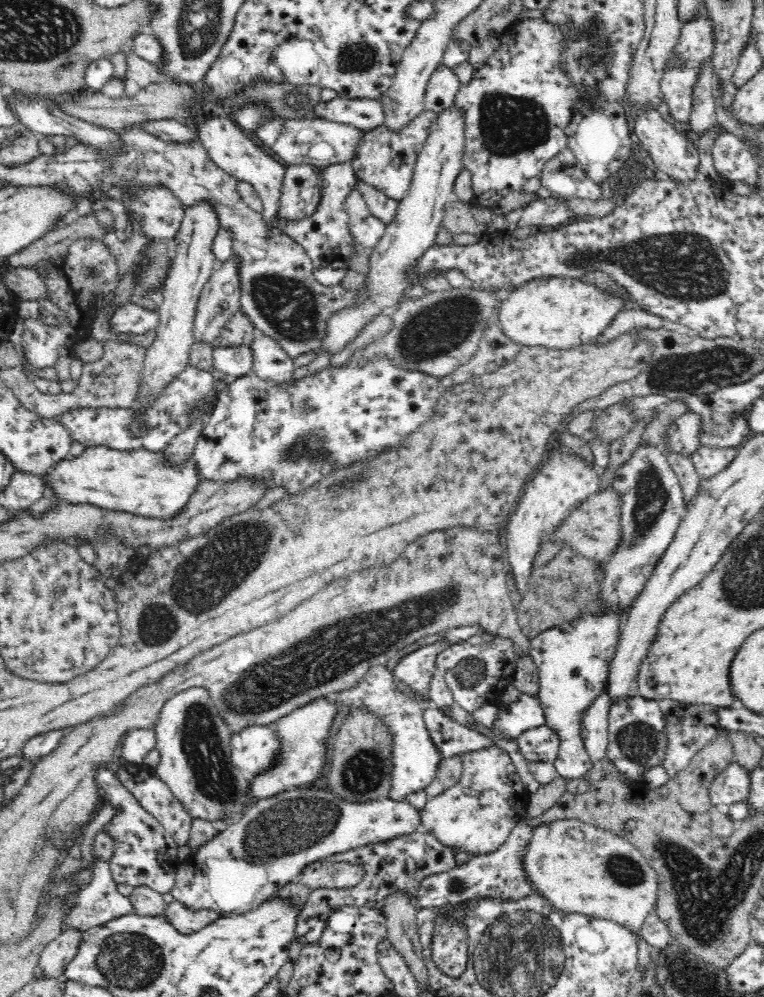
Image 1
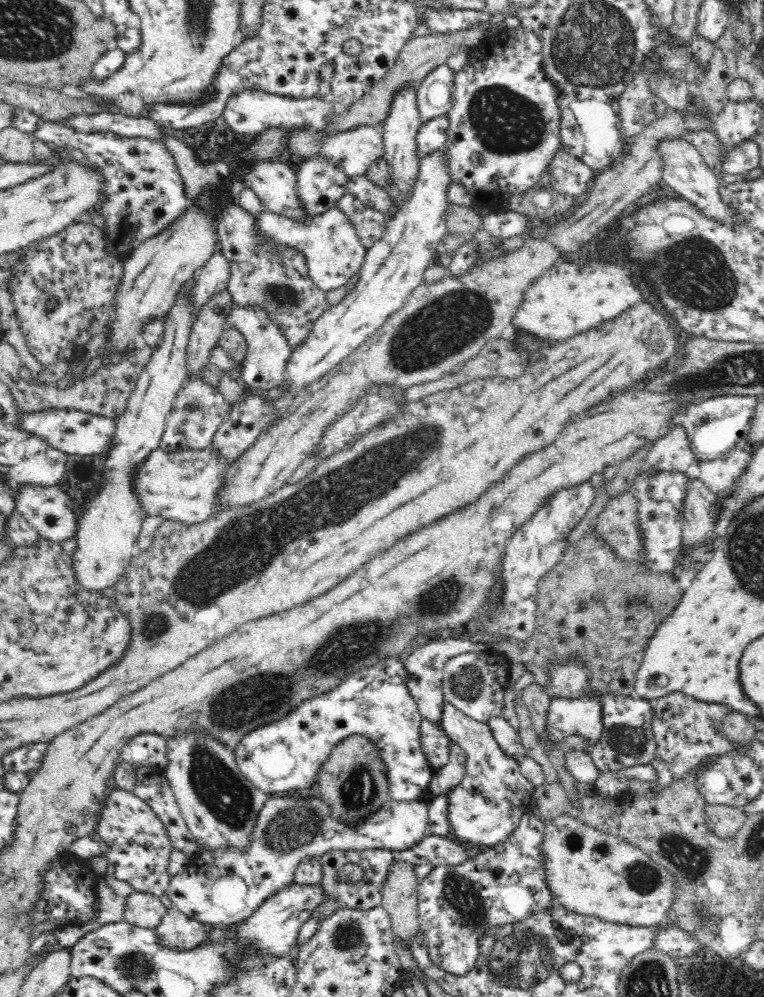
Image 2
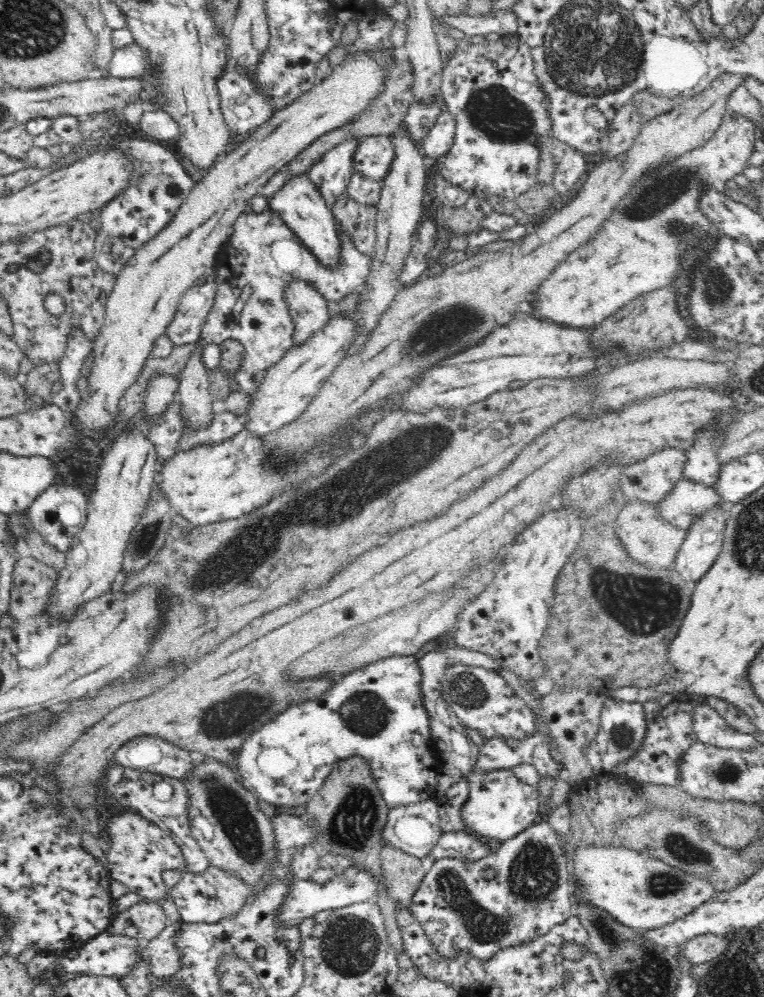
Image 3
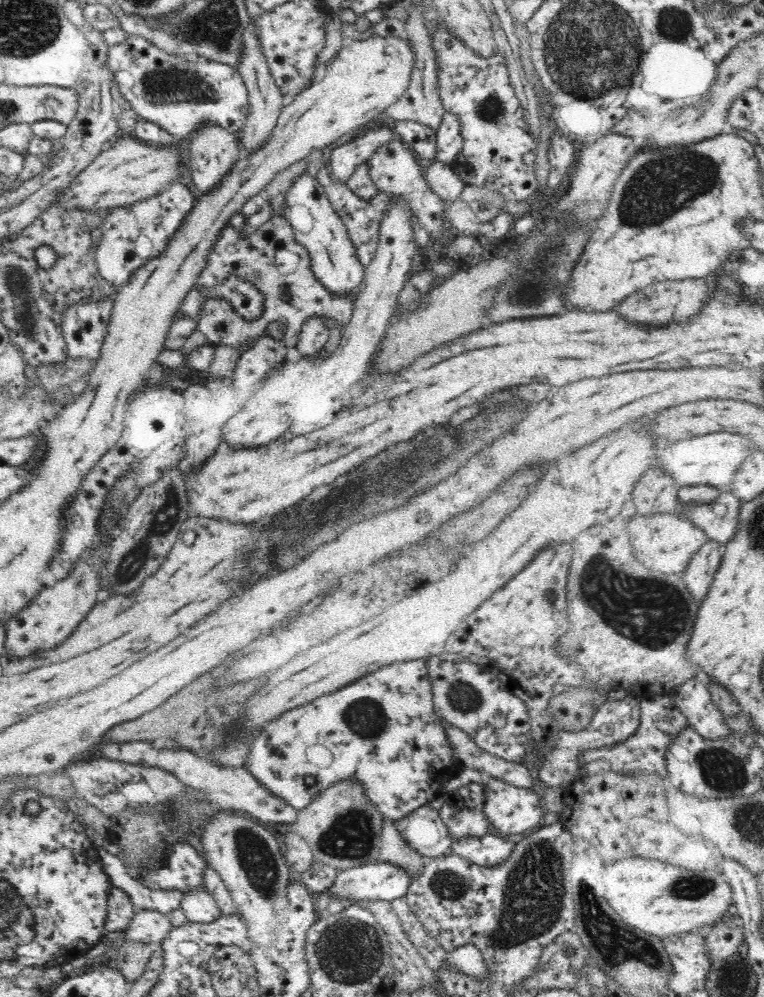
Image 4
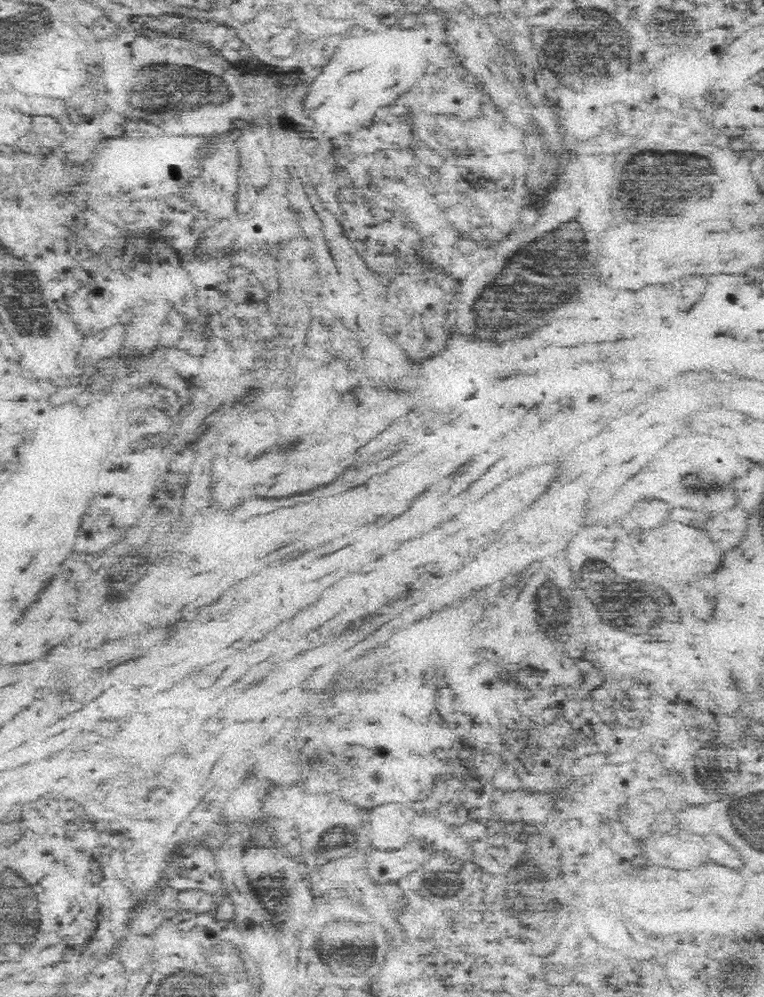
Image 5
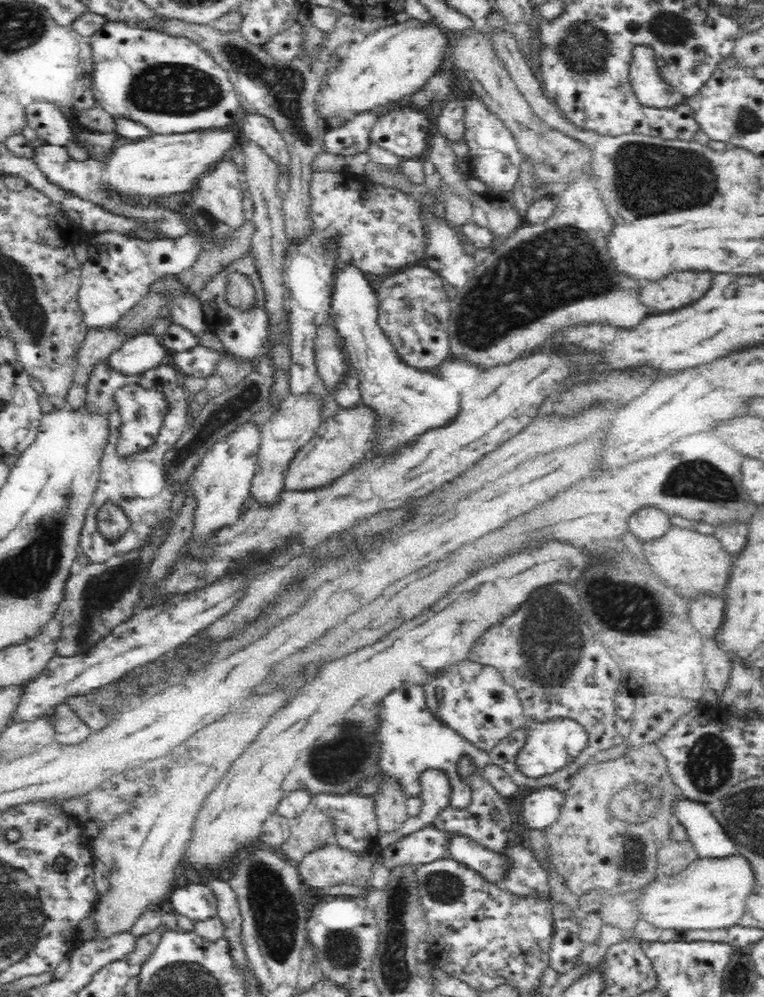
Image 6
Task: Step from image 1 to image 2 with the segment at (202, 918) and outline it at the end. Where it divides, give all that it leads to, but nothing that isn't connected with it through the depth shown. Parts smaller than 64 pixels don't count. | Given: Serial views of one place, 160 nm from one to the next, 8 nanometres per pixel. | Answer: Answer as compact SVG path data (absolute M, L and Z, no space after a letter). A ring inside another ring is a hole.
M174 906L167 910L155 928L161 946L177 952L188 952L198 948L208 935L206 924L198 922Z

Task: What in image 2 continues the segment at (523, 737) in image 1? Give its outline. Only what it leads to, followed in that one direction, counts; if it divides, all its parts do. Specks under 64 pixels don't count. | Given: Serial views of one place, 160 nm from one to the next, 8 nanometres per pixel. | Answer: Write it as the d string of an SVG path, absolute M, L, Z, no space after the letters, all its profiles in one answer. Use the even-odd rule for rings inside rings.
M556 696L551 698L548 711L547 733L550 742L559 742L568 734L589 738L594 745L602 734L600 698L574 699Z

